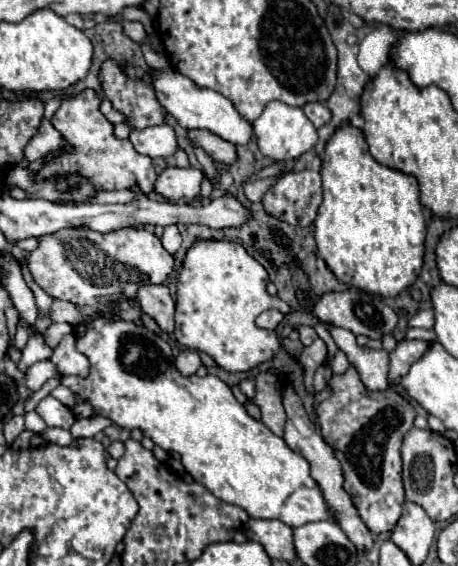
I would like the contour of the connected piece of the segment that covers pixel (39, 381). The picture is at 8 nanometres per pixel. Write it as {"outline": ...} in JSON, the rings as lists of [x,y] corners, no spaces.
{"outline":[[[38,361],[36,365],[30,365],[26,371],[26,385],[32,391],[38,391],[50,377],[60,377],[56,367],[50,365],[50,361]]]}

